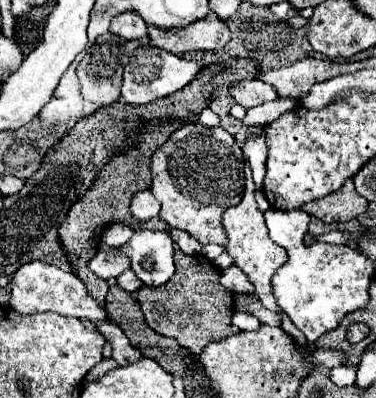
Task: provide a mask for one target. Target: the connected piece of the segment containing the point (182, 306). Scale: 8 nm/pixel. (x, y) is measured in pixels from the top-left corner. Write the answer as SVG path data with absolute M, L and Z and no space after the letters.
M175 247L175 275L165 283L165 287L141 287L137 291L137 301L147 325L165 337L177 339L195 355L199 355L209 343L223 341L225 337L239 333L239 329L231 323L233 293L221 287L219 275L221 271L217 271L213 261L207 257L185 255L179 247Z

